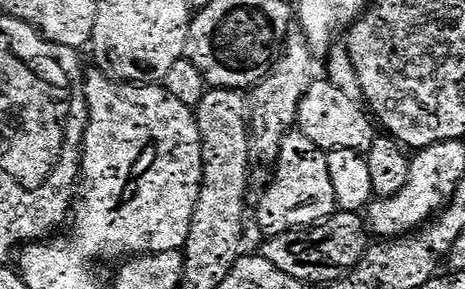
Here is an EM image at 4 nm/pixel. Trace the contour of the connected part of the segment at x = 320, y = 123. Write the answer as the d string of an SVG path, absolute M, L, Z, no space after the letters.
M321 78L308 87L308 93L300 104L299 131L312 139L325 152L334 150L354 150L367 153L378 137L378 130L372 125L364 108L352 97L353 93L346 88L339 88L331 80Z

